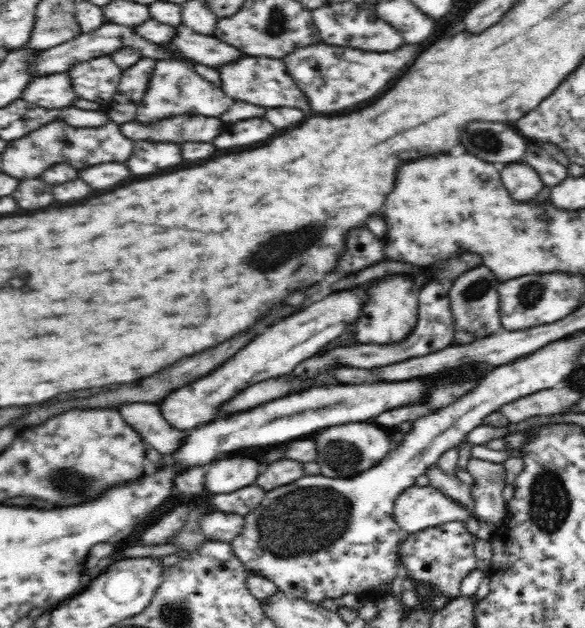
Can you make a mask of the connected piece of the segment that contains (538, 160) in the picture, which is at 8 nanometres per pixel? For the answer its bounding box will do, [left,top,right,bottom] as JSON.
[523,139,568,187]

